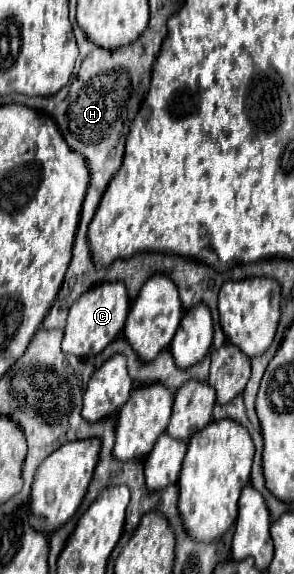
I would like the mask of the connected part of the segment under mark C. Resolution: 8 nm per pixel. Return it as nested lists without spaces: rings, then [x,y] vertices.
[[[103,282],[83,294],[69,310],[65,336],[63,336],[63,352],[73,356],[91,356],[99,354],[109,342],[113,342],[123,330],[125,318],[129,312],[129,296],[123,282]]]

